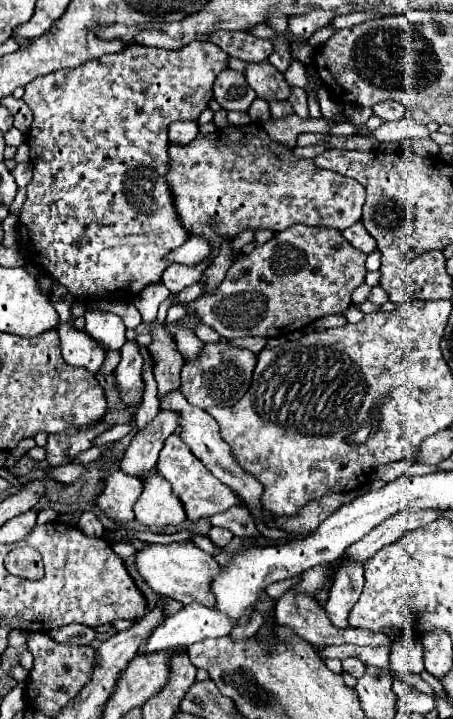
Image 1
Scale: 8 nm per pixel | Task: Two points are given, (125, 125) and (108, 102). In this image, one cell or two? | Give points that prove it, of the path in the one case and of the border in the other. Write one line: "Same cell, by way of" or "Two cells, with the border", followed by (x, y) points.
Same cell, by way of (112, 118)

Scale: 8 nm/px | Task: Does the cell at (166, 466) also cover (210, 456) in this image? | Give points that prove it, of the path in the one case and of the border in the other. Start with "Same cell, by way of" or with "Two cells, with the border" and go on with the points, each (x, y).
Two cells, with the border (179, 435), (179, 438), (190, 448), (194, 457), (197, 457), (202, 462), (202, 465), (218, 481), (226, 484), (235, 494), (238, 494), (241, 502)

